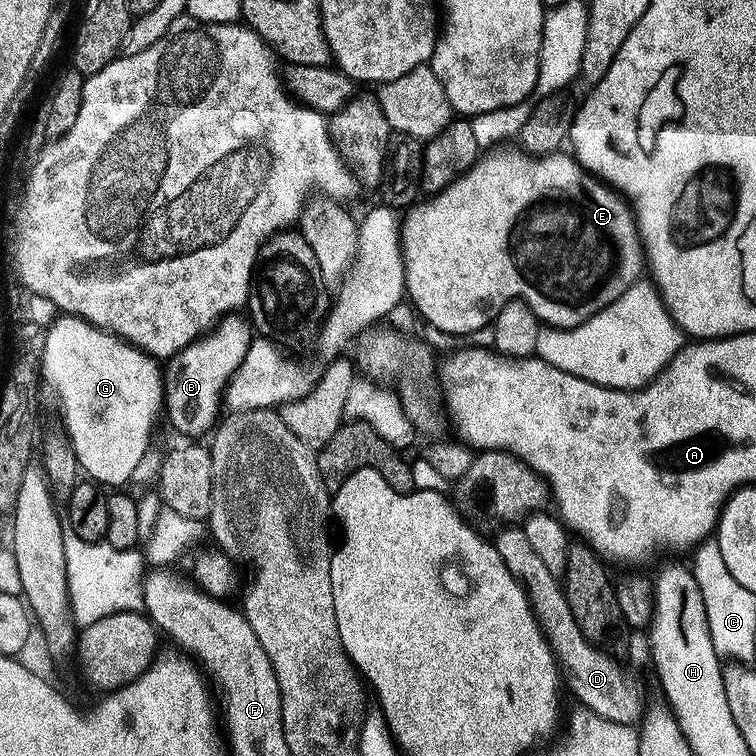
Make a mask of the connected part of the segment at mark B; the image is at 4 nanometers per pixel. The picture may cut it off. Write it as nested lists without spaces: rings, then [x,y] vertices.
[[[240,314],[225,316],[211,332],[170,357],[163,369],[163,411],[166,413],[166,420],[168,416],[169,422],[182,435],[188,436],[184,438],[207,437],[217,423],[216,415],[222,411],[222,397],[225,395],[228,381],[246,358],[248,347],[254,339],[251,323],[242,317]]]

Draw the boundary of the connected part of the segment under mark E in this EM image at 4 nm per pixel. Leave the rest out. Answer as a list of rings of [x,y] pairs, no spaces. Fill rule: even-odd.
[[[500,146],[487,154],[481,155],[475,166],[464,172],[453,184],[441,192],[429,195],[407,209],[400,229],[400,248],[404,252],[404,284],[406,296],[412,307],[421,317],[424,316],[440,332],[453,332],[456,336],[464,336],[467,332],[476,332],[479,328],[488,328],[490,321],[504,304],[511,300],[524,300],[541,325],[550,328],[573,328],[586,322],[594,314],[598,314],[610,302],[622,298],[630,286],[641,279],[646,272],[644,241],[640,238],[640,229],[636,223],[633,205],[611,184],[606,184],[591,172],[584,171],[576,157],[563,151],[552,152],[549,156],[531,156],[519,146]],[[533,224],[532,248],[536,253],[528,257],[528,248],[520,244],[516,248],[516,236],[524,240],[528,236],[528,227]]]

